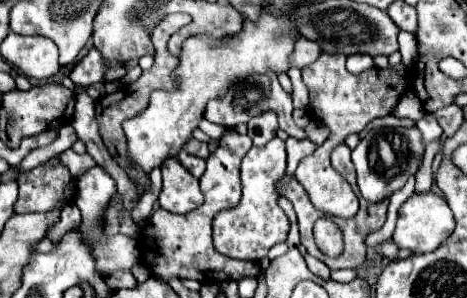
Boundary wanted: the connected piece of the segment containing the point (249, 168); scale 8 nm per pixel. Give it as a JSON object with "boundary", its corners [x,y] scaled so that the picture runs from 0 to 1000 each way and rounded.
{"boundary":[[[585,463],[576,483],[550,497],[542,490],[516,550],[516,611],[520,611],[520,664],[507,698],[482,705],[456,738],[456,812],[465,839],[490,866],[555,879],[572,859],[576,832],[610,812],[619,779],[619,738],[610,711],[593,691],[593,638],[589,611],[610,584],[615,517],[610,477],[602,463]]]}

